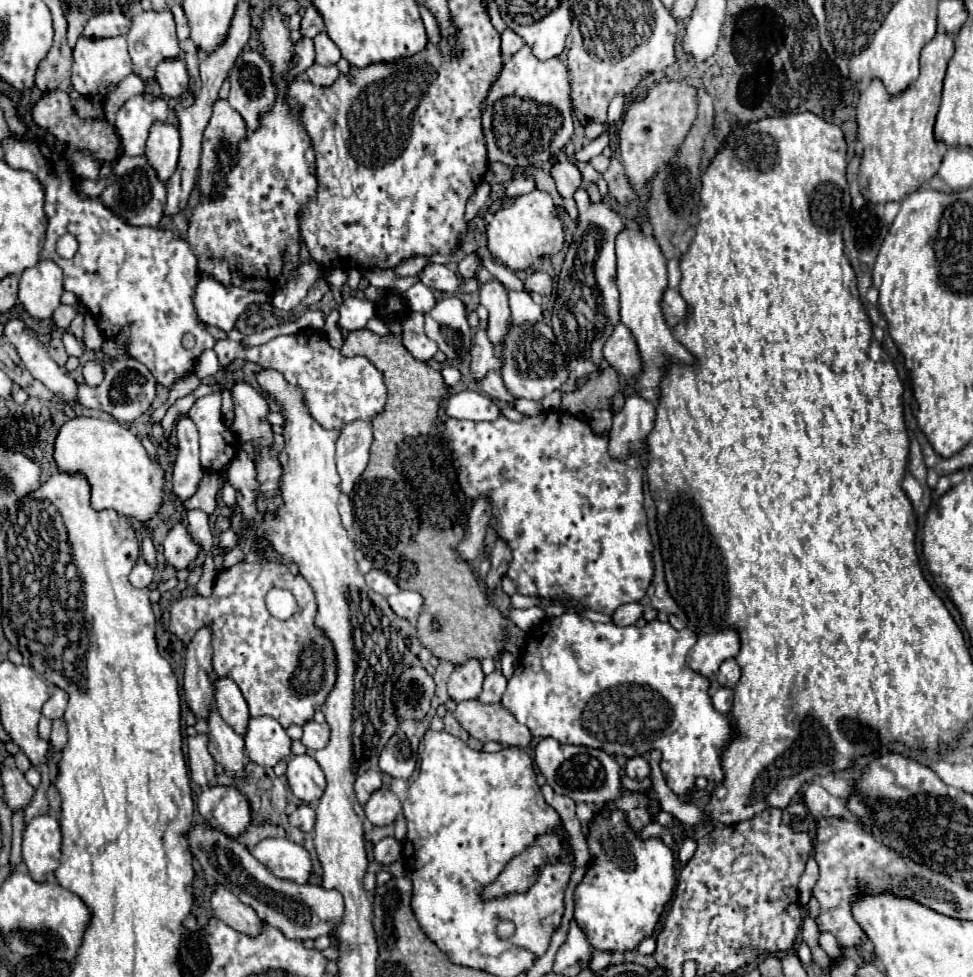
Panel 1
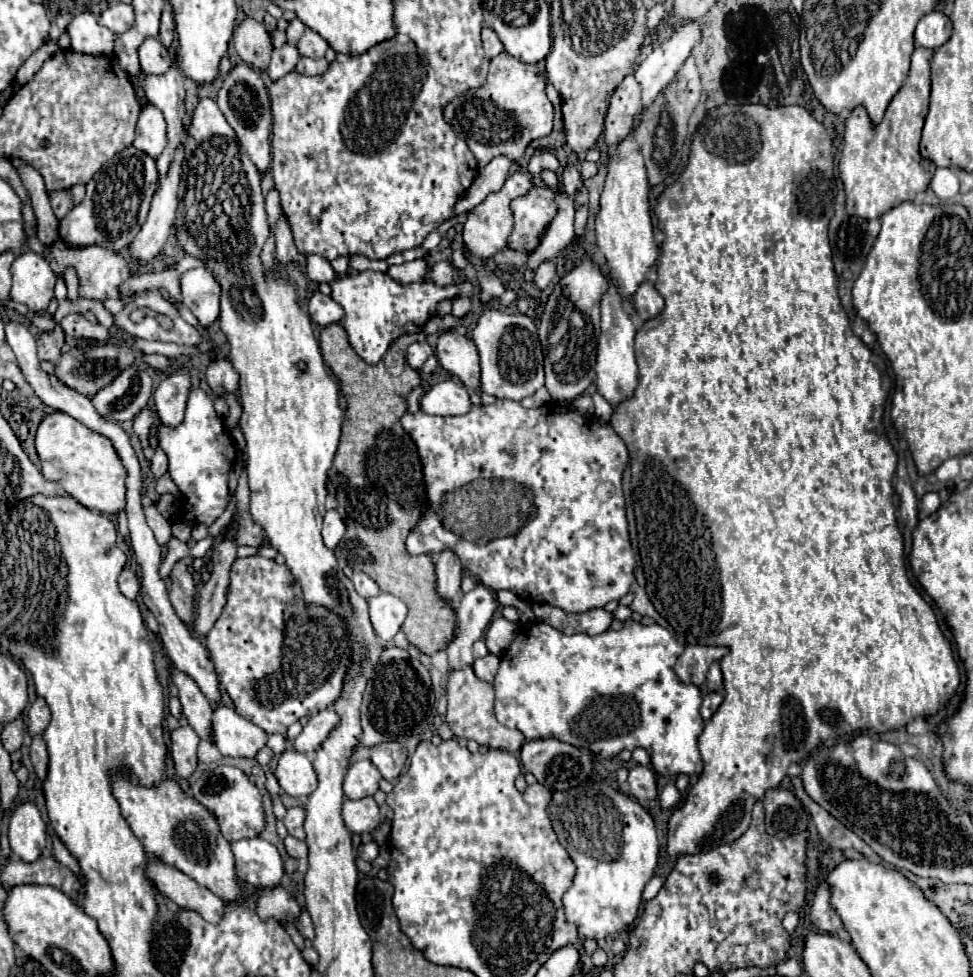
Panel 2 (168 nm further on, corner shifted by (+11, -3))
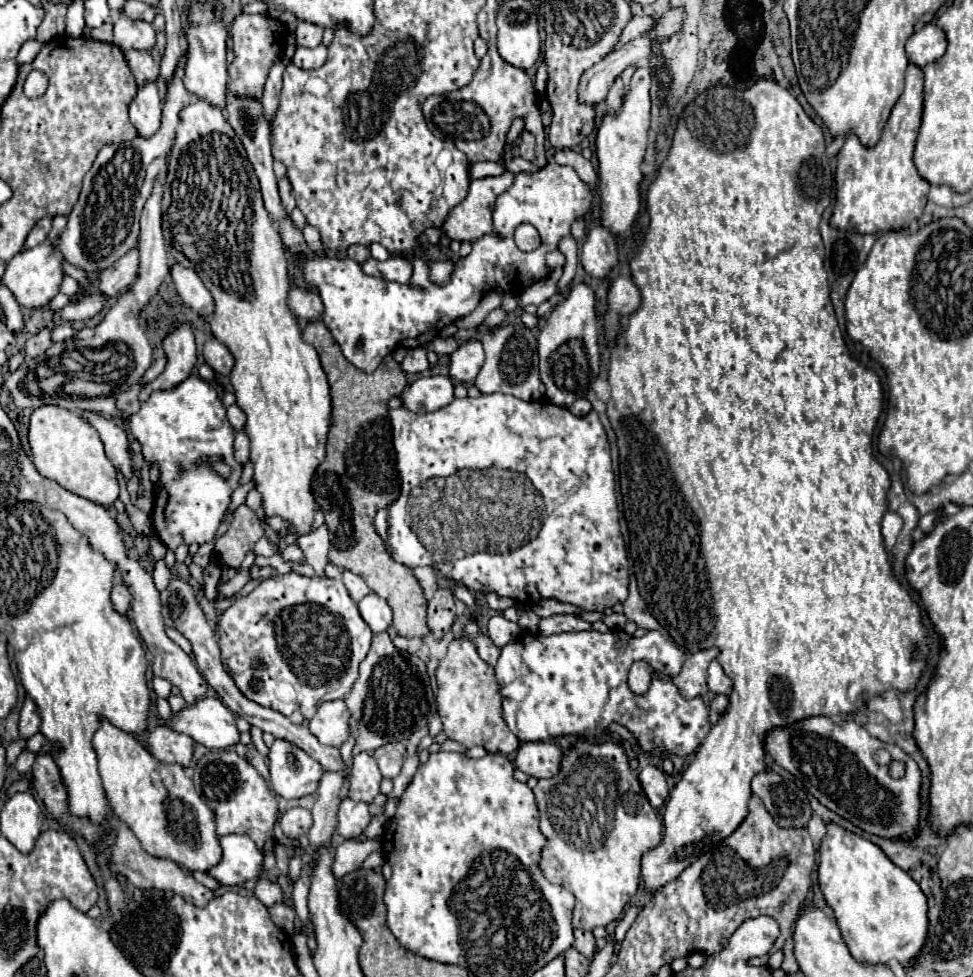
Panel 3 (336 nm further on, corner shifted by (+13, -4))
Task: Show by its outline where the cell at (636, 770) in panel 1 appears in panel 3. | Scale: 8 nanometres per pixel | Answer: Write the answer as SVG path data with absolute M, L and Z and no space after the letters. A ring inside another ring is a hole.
M647 765L641 769L639 773L639 783L649 799L649 803L659 809L665 799L669 797L669 789L667 789L667 781L665 781L665 773L653 765Z

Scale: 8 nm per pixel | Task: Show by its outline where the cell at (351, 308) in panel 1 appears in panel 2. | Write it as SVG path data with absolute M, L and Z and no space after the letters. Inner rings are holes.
M315 292L309 298L309 316L313 322L317 322L319 326L327 326L327 324L337 324L343 318L343 308L333 302L329 296Z

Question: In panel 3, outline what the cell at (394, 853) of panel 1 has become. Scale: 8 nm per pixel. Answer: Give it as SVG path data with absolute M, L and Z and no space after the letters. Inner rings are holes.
M347 839L337 845L333 873L335 877L343 877L363 865L363 861L373 853L381 851L379 839Z

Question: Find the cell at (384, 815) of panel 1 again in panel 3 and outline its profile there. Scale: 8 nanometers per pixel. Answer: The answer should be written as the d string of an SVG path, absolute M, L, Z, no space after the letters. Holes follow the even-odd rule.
M343 799L337 813L337 835L345 839L357 839L371 821L369 803L357 803L353 799Z

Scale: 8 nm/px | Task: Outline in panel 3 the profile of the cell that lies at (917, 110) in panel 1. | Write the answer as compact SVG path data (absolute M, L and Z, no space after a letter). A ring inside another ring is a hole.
M909 63L905 75L905 91L895 103L889 121L883 127L875 147L861 145L855 133L845 137L845 145L837 155L837 207L831 225L857 233L879 233L883 229L909 229L921 217L929 195L929 183L919 175L913 163L913 149L923 113L923 71Z

